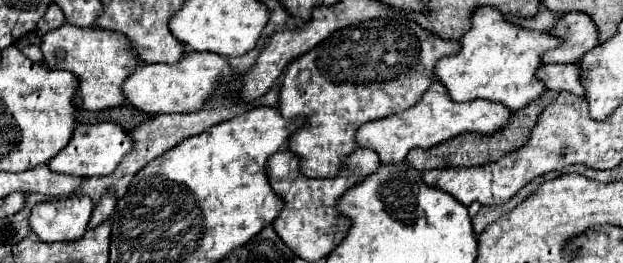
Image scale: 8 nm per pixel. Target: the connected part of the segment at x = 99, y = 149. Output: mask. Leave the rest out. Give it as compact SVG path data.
M97 123L97 125L77 125L71 141L65 149L61 149L47 165L53 173L63 175L77 175L77 177L95 177L95 175L109 175L115 171L123 155L133 149L131 137L117 125L117 123Z

